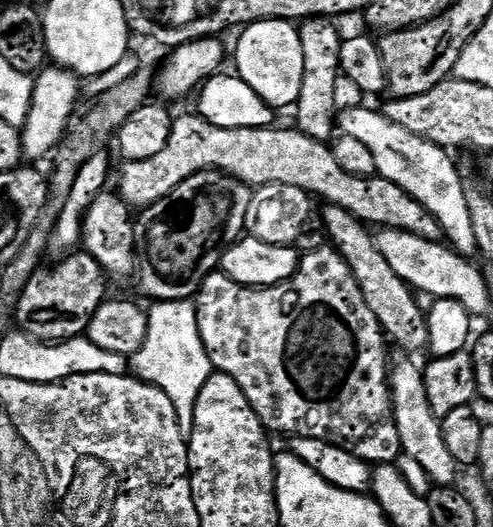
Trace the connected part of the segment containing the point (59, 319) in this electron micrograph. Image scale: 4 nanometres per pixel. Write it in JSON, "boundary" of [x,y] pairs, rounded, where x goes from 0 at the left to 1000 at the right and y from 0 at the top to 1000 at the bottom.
{"boundary":[[[148,478],[124,488],[108,512],[83,509],[47,548],[32,586],[34,620],[65,643],[89,651],[134,649],[176,628],[187,594],[215,569],[223,545],[211,510],[174,478]]]}

